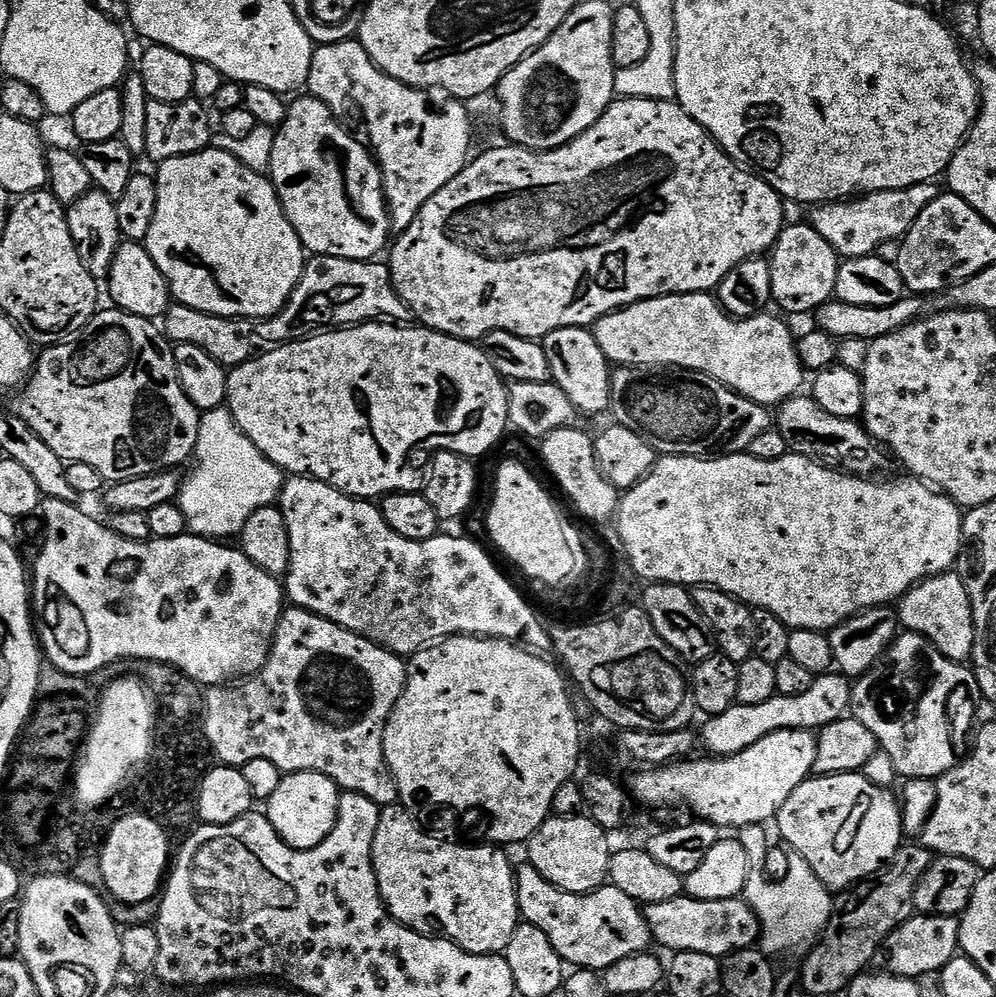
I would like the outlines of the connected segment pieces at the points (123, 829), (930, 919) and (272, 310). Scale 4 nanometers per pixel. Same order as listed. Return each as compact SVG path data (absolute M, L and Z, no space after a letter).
M124 814L117 819L113 829L103 837L104 849L101 847L98 855L100 857L102 878L107 895L109 897L112 895L111 899L121 904L146 904L157 899L170 864L172 850L152 850L152 825L156 820L151 815L132 815Z
M913 914L902 926L893 930L880 944L878 964L894 976L919 981L920 976L938 974L958 955L960 946L960 921L955 916L926 916Z
M209 146L200 152L186 154L182 158L170 158L162 162L155 169L154 179L158 190L158 206L154 210L154 222L150 222L150 234L142 241L147 248L150 258L162 270L162 274L168 280L168 291L174 297L175 303L185 304L199 312L205 312L211 316L229 316L232 320L266 320L270 316L277 316L286 306L286 302L292 297L292 292L300 284L306 263L306 249L304 243L298 238L294 226L286 218L282 210L282 202L274 190L271 179L264 172L250 170L238 158L234 158L231 152L223 147Z

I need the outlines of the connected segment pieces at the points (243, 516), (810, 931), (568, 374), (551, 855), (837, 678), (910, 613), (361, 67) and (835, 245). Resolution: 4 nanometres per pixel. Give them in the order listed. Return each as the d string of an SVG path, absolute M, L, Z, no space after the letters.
M224 406L215 408L201 415L200 425L198 426L198 442L196 443L196 451L194 453L194 465L195 464L196 469L194 469L189 476L186 476L186 479L181 483L180 495L178 497L180 509L186 518L188 532L193 536L205 536L206 539L217 542L227 541L229 539L227 536L232 536L232 538L239 537L240 531L246 526L246 520L250 518L250 514L254 514L254 510L273 507L273 505L279 501L280 491L284 489L285 473L277 464L270 462L270 458L266 458L266 454L262 454L262 450L258 450L258 446L254 446L254 442L250 442L250 438L246 438L246 434L234 422L231 412Z
M751 824L738 832L742 846L746 846L746 858L750 858L750 874L746 878L743 899L748 901L758 918L759 943L769 957L807 953L820 939L834 915L833 893L816 877L814 870L810 870L810 862L794 851L788 852L790 870L786 870L786 878L769 880L764 875L764 863L770 841L764 831L765 825Z
M563 328L546 334L542 343L546 362L550 362L551 383L560 387L566 394L566 398L570 398L570 402L575 406L577 413L589 412L592 416L598 415L599 412L607 413L612 403L613 369L610 367L606 354L602 354L595 335L587 328Z
M587 815L552 816L545 820L544 825L534 833L531 840L527 841L526 860L535 866L538 874L542 874L542 878L546 878L546 882L558 886L563 892L594 892L608 880L610 847L608 848L607 838L609 837L605 830Z
M839 674L818 676L814 686L806 690L806 694L798 694L795 698L771 696L766 702L758 702L758 706L733 704L730 710L711 717L707 721L704 732L702 728L702 744L709 748L713 757L734 756L754 746L754 742L762 742L770 734L778 730L819 730L830 722L845 719L852 703L852 684L849 677Z
M949 570L940 576L922 580L898 601L900 623L907 631L917 632L946 658L968 662L974 650L974 618L968 597L968 585Z
M359 39L319 45L312 54L306 88L337 114L343 114L348 104L360 107L364 124L368 127L367 143L384 176L384 199L388 202L388 219L393 233L405 232L410 222L418 218L418 210L422 210L422 206L426 206L426 202L430 202L430 198L434 198L434 194L438 194L438 190L442 190L442 186L446 186L446 182L453 180L470 162L468 151L472 148L472 120L468 117L469 105L441 88L411 88L393 76L387 76L372 61L370 54L366 54Z
M935 183L915 184L902 190L869 192L859 198L849 198L839 202L829 202L813 207L810 223L841 258L870 256L879 253L880 247L891 240L900 240L910 230L910 226L934 202L938 195Z

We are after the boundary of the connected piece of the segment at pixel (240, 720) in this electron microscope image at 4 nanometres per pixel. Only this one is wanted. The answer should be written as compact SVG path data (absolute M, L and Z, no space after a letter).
M295 606L285 607L284 613L280 616L276 638L272 643L272 653L268 656L266 666L257 672L255 676L249 676L231 686L212 686L207 689L204 697L204 715L202 717L202 727L204 738L208 741L208 746L213 757L216 756L221 765L243 769L246 762L254 762L254 758L266 758L266 762L274 762L281 772L317 772L326 774L335 782L337 788L344 792L357 792L366 798L370 798L381 806L392 806L399 801L400 792L396 789L396 783L392 777L392 771L388 769L386 754L384 753L384 731L386 722L398 702L398 698L404 693L404 687L408 681L408 670L405 661L396 656L393 652L387 652L382 646L370 642L364 636L354 634L326 618L316 616L313 612L307 612L305 608Z

